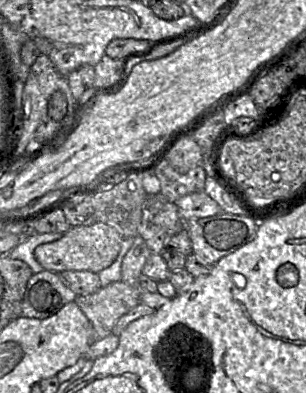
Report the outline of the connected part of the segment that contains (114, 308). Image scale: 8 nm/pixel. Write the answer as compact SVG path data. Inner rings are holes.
M136 236L132 246L122 260L121 279L101 287L93 294L77 296L74 300L92 324L94 341L109 335L116 322L140 303L139 277L142 275L142 268L151 254L144 239Z

